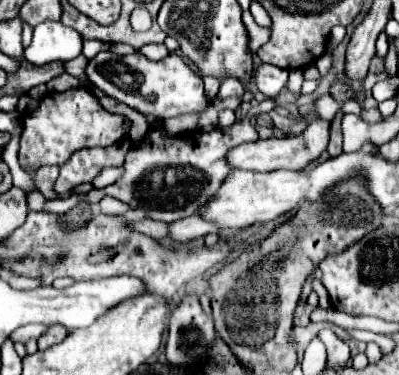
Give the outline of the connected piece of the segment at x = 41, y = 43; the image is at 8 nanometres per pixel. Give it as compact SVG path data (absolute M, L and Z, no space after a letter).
M44 21L34 27L34 39L28 49L24 49L24 59L34 65L44 65L50 61L70 61L82 53L82 35L60 21Z

